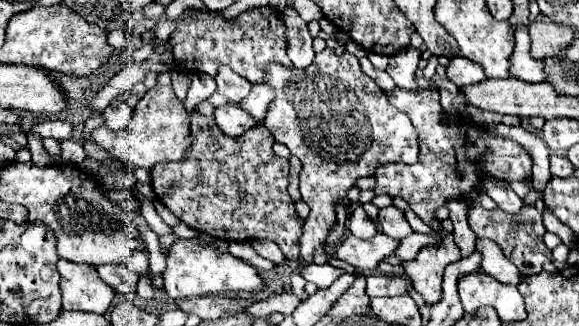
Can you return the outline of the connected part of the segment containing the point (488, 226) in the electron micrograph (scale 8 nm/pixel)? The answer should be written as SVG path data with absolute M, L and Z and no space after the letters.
M470 205L468 223L470 223L470 229L478 237L484 237L484 239L498 243L502 253L506 255L506 259L512 261L522 275L536 275L542 271L542 265L546 261L552 261L552 251L542 241L544 233L546 233L544 223L542 223L542 213L534 205L524 205L516 215L504 213L500 209L486 211L480 205Z

